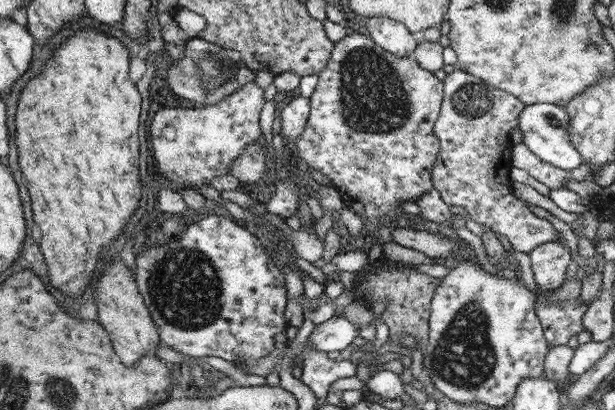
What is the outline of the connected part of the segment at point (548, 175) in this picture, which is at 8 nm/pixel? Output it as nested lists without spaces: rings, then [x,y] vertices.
[[[514,141],[512,145],[512,151],[510,151],[510,157],[512,157],[512,167],[518,167],[518,169],[524,169],[528,171],[530,177],[534,177],[536,181],[540,181],[542,185],[546,185],[548,189],[560,189],[564,185],[566,179],[576,179],[576,181],[584,181],[592,167],[588,163],[582,163],[580,167],[576,167],[574,171],[562,171],[558,167],[552,167],[550,163],[540,163],[524,145],[520,145],[518,141]]]

